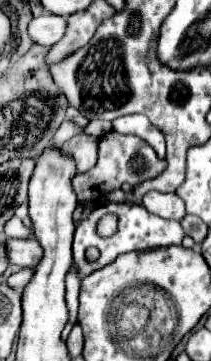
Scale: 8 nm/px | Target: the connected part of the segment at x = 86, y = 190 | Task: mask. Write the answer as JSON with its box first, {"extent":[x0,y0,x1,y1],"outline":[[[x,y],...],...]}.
{"extent":[73,130,165,202],"outline":[[[115,130],[103,134],[99,138],[99,160],[95,164],[95,168],[91,168],[85,174],[77,174],[73,178],[73,188],[79,196],[79,202],[85,200],[99,200],[101,196],[109,194],[115,188],[121,188],[123,182],[139,184],[143,180],[149,180],[153,176],[159,176],[165,170],[165,162],[161,162],[155,154],[155,150],[139,136],[131,136],[131,134],[119,134]]]}

